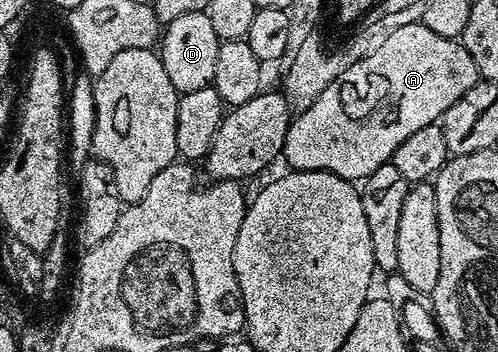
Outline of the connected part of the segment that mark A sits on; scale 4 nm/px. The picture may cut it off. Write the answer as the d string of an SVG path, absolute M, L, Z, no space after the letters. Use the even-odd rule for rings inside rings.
M411 22L408 26L400 26L400 30L392 30L392 34L388 34L387 40L376 50L372 50L372 54L368 54L364 58L360 58L360 62L348 66L348 70L344 70L344 74L340 74L340 78L336 78L336 82L332 82L328 86L328 90L324 90L324 94L320 94L320 98L316 98L316 102L312 102L312 106L308 106L308 110L297 113L291 119L290 129L282 147L282 156L290 163L291 169L300 172L330 172L334 176L351 182L365 181L367 176L372 175L381 164L387 163L393 157L394 151L405 140L415 139L419 135L417 132L421 128L428 127L429 124L437 125L448 110L448 106L452 106L452 102L456 102L473 84L479 83L479 80L478 67L472 54L468 54L466 47L457 39L438 36L421 22Z

